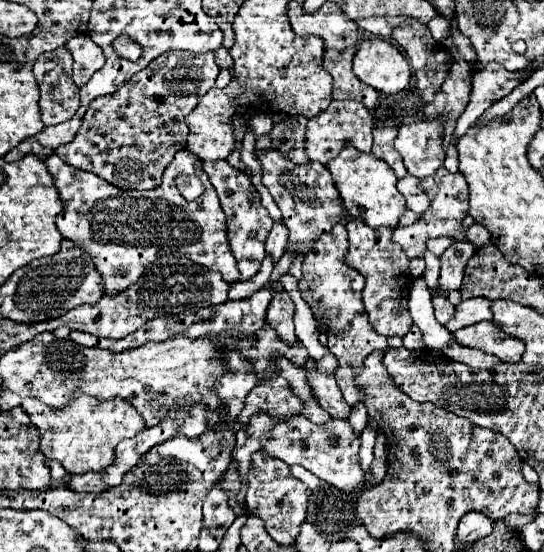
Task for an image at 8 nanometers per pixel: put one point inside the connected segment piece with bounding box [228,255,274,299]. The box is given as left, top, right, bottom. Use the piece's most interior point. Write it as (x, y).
(241, 289)

